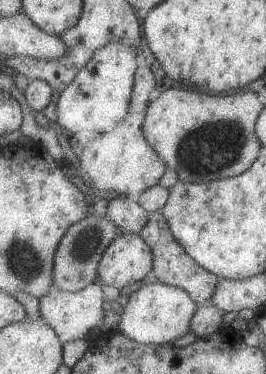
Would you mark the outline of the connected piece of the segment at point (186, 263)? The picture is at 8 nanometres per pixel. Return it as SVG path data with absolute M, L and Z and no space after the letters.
M161 211L151 214L149 225L139 234L152 248L155 257L152 278L174 287L184 288L198 304L211 300L214 297L221 279L216 274L206 270L205 267L200 266L198 262L194 261L194 258L190 257L190 254L186 252L185 248L174 237L172 228Z

